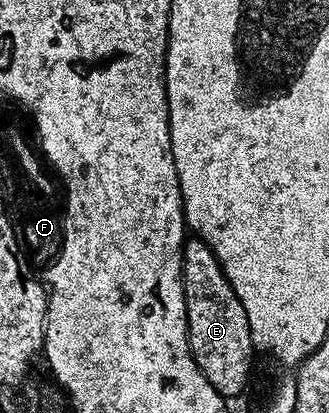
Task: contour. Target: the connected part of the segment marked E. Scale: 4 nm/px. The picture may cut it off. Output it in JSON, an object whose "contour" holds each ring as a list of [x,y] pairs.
{"contour":[[[196,237],[186,238],[181,248],[181,284],[193,360],[219,394],[226,397],[239,394],[249,383],[249,366],[255,356],[247,313],[243,313],[243,305],[239,305],[239,297],[235,297],[235,289],[231,289],[215,253]]]}

